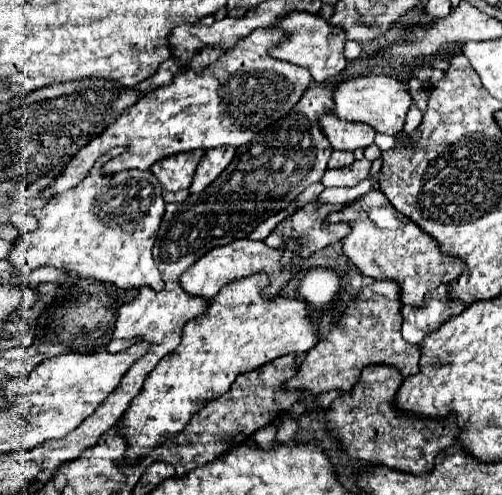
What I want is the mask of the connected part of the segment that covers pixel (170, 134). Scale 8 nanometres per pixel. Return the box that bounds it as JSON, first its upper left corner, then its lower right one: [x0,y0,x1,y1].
[41,28,311,198]

